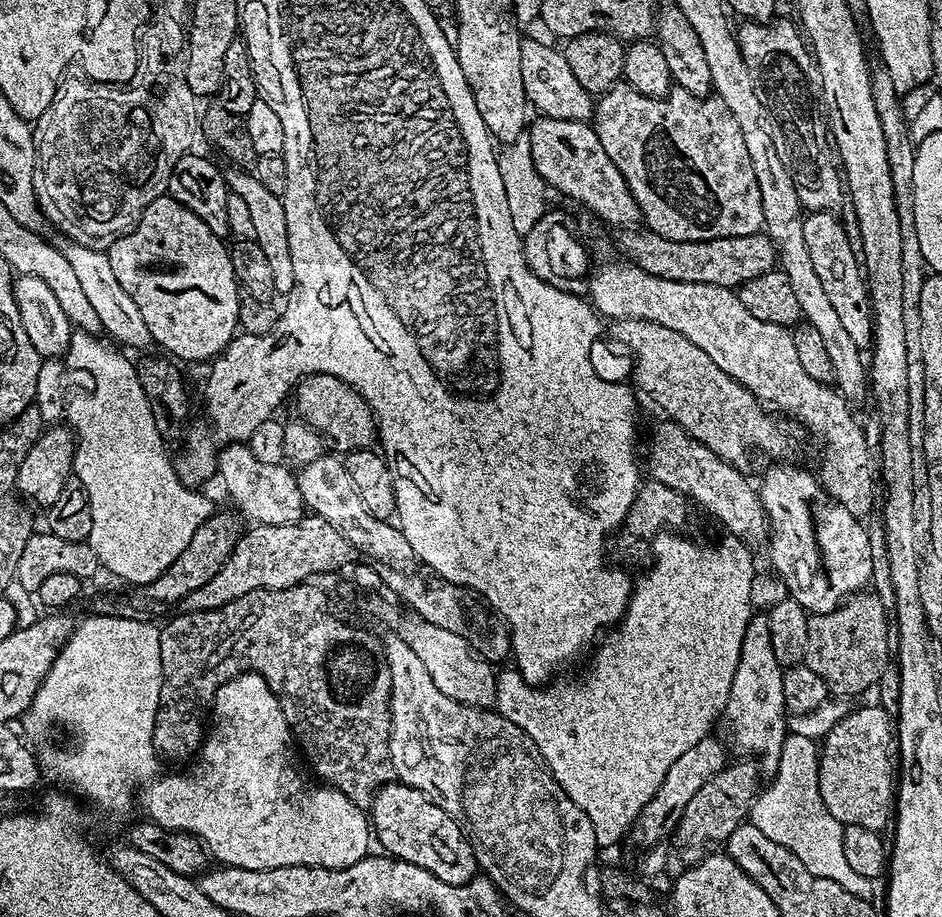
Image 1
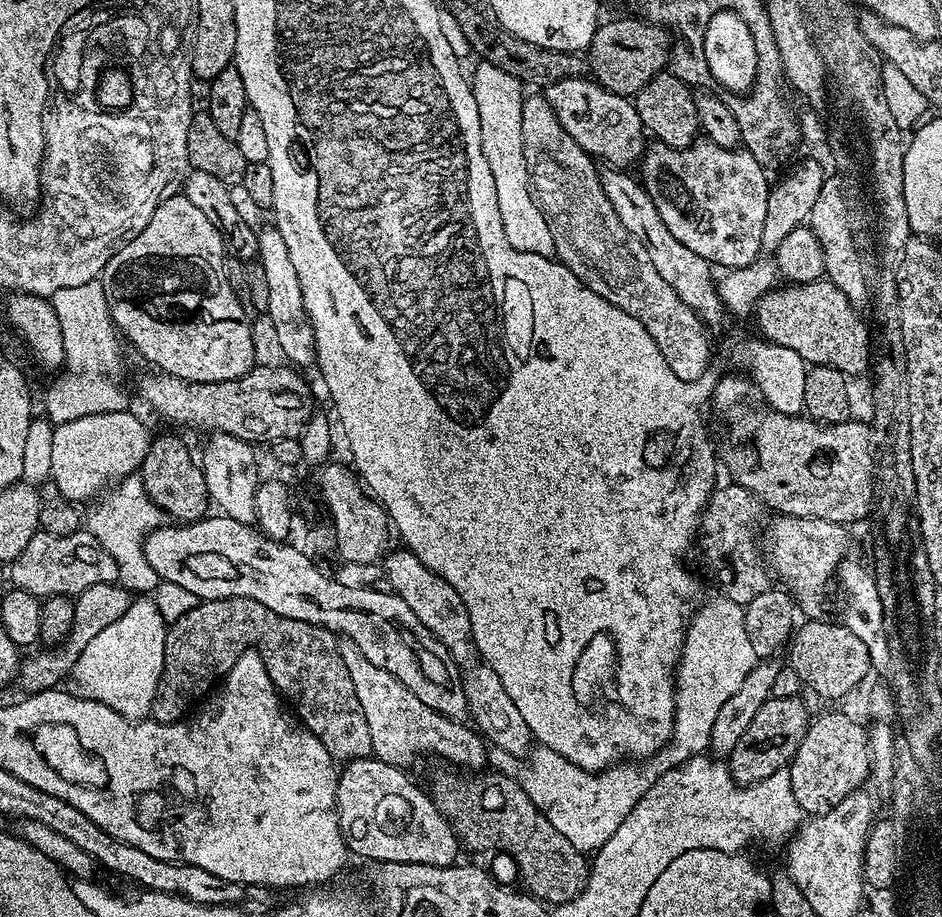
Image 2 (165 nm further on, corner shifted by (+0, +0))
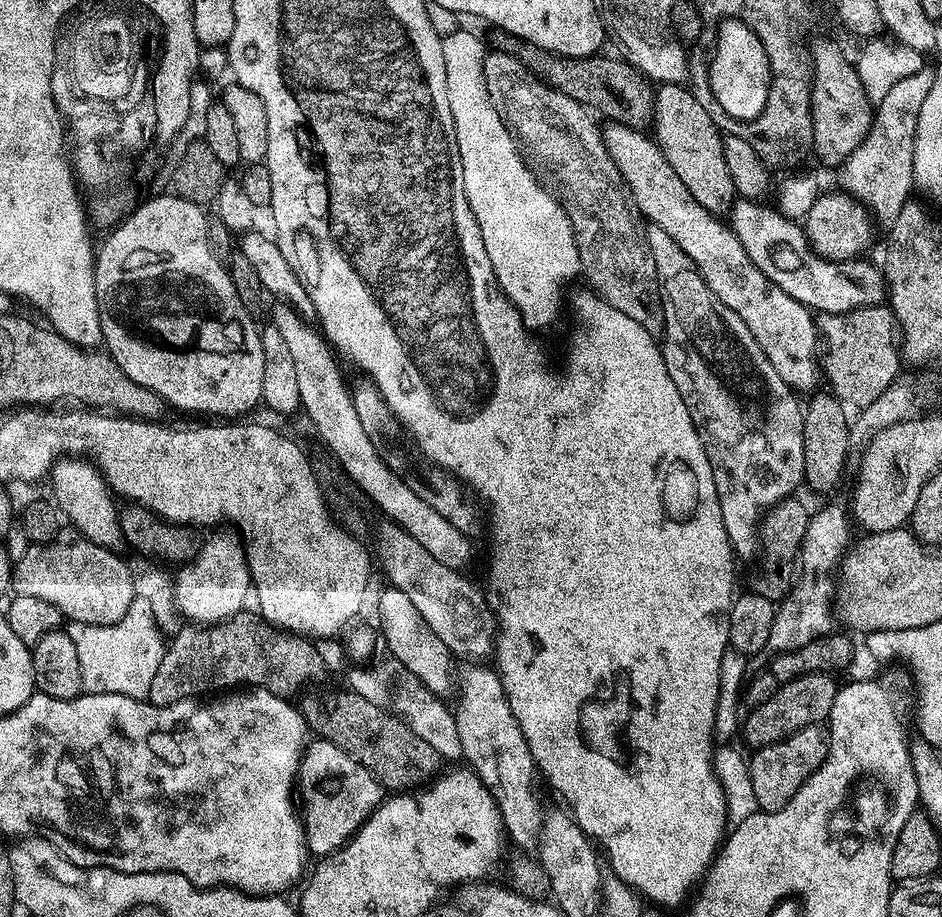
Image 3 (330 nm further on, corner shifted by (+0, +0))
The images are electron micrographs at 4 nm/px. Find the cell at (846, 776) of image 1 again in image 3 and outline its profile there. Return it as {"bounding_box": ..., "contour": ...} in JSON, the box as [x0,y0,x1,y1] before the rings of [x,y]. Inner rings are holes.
{"bounding_box":[748,726,828,812],"contour":[[[809,726],[798,730],[793,736],[779,740],[776,744],[766,744],[755,749],[750,756],[748,773],[754,786],[757,809],[776,812],[786,807],[796,792],[822,766],[828,756],[828,737],[820,726]]]}

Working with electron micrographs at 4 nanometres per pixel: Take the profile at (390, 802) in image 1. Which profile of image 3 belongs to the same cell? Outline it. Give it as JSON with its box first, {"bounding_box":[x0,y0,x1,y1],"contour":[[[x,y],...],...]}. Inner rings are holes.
{"bounding_box":[298,738,382,858],"contour":[[[323,738],[313,739],[305,747],[298,792],[304,795],[302,819],[308,851],[316,858],[340,851],[382,803],[382,785],[376,775],[346,754],[346,750]]]}

